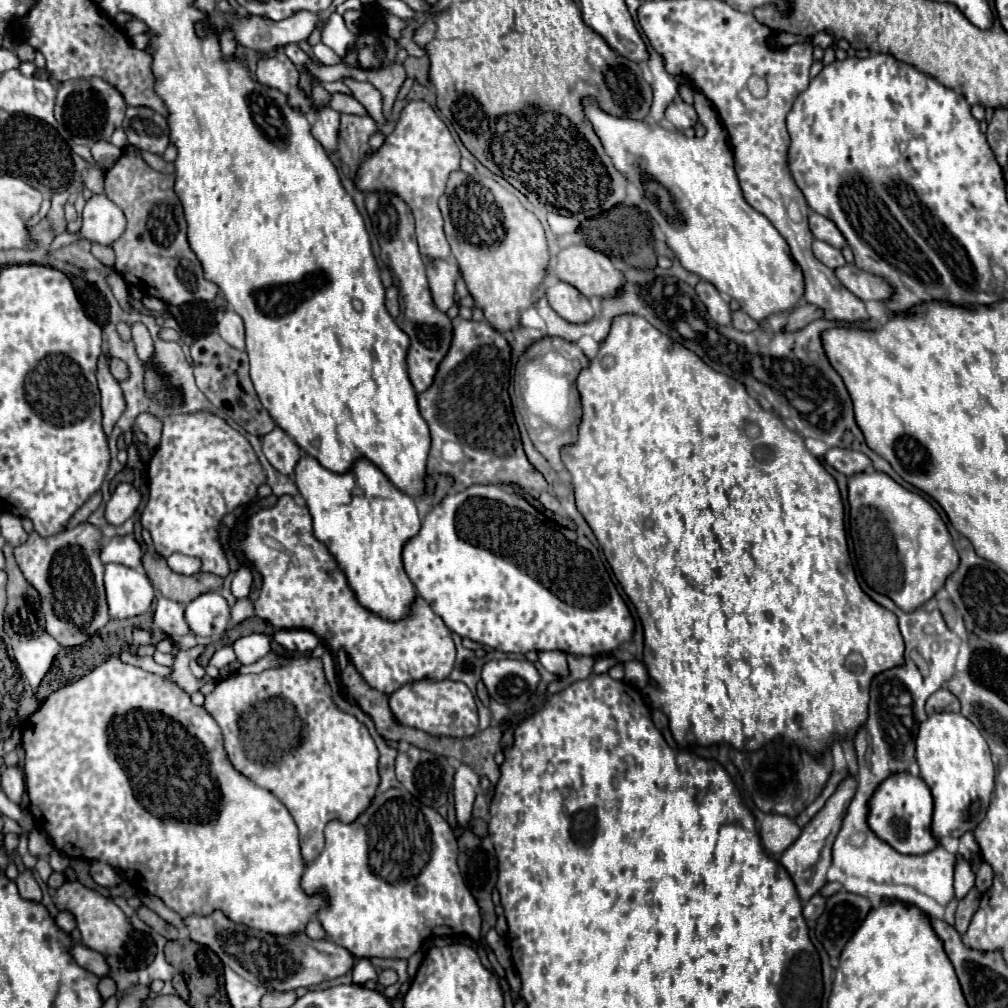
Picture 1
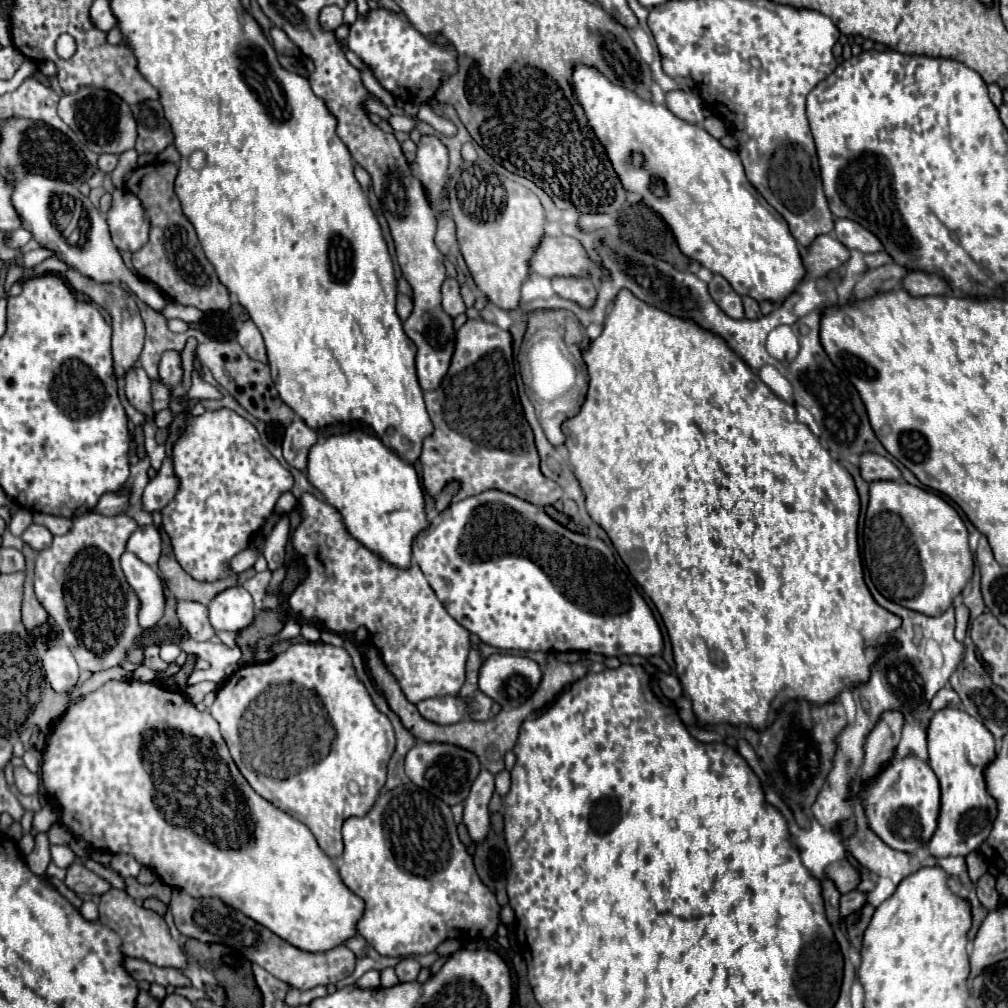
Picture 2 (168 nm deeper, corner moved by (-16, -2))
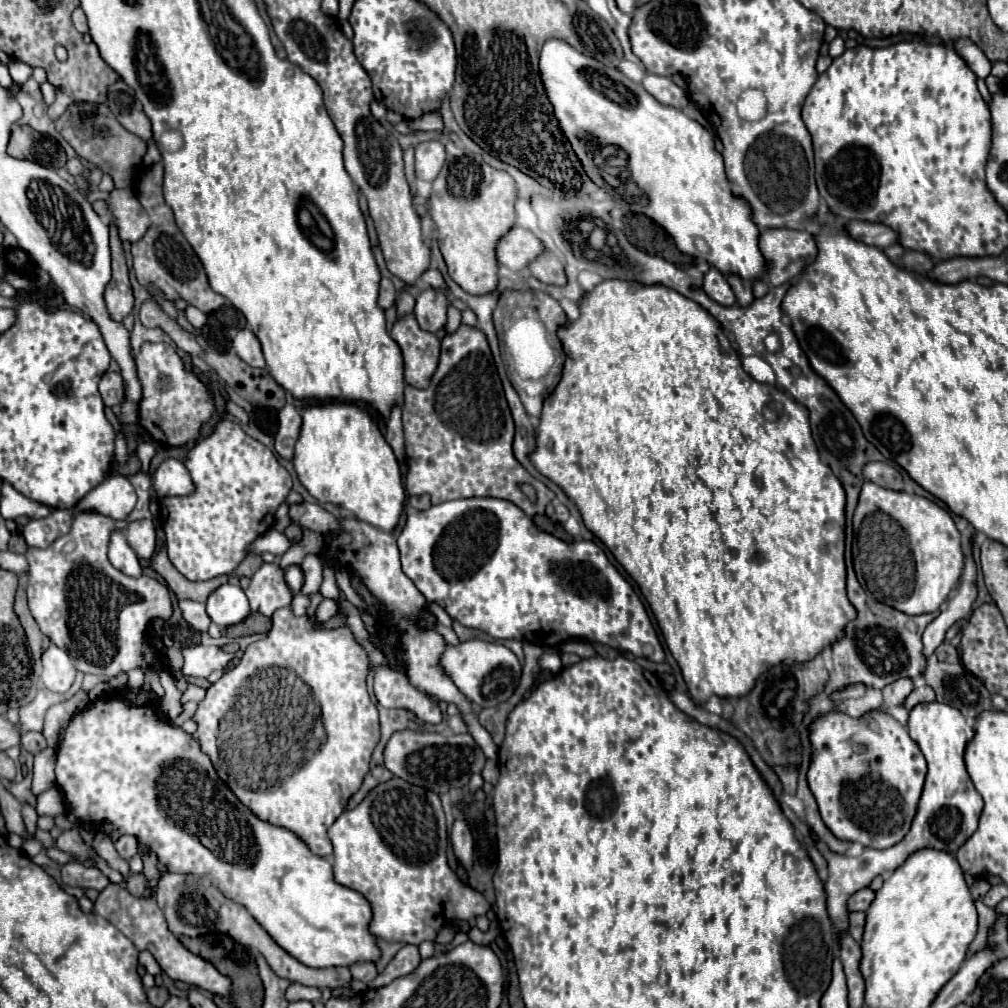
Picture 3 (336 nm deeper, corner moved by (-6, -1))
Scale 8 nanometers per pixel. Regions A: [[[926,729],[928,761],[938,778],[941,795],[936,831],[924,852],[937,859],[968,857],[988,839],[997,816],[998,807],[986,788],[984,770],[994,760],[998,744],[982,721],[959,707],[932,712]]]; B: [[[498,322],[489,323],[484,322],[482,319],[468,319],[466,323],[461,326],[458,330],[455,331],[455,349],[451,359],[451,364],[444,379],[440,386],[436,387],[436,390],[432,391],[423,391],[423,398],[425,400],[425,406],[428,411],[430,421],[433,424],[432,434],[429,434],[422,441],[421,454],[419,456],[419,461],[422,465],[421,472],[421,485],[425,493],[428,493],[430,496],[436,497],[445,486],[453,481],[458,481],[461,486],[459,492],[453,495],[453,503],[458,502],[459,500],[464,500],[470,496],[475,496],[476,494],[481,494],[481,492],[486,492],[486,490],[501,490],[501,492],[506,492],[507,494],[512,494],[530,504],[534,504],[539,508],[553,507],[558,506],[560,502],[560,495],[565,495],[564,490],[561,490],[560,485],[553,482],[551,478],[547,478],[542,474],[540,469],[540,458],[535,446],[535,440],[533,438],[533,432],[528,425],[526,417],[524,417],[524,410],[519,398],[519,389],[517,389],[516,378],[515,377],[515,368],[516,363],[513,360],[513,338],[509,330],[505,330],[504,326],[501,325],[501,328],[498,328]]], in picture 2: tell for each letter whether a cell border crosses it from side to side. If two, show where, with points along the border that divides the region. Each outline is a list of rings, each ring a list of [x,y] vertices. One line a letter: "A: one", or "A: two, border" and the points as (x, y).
A: one
B: one

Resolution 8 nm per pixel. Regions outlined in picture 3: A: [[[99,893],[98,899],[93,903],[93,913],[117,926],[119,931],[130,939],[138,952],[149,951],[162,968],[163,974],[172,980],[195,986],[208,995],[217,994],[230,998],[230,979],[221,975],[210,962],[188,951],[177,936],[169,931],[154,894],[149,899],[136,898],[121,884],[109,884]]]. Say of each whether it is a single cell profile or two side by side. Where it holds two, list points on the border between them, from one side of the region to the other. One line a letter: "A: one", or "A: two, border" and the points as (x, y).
A: one

